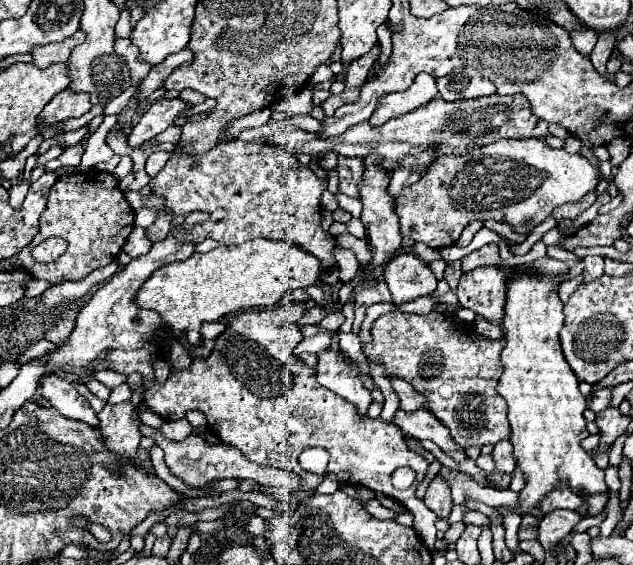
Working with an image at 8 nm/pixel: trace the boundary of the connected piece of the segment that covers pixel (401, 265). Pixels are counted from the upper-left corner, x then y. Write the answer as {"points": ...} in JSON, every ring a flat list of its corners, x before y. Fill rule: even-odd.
{"points":[[412,252,394,256,384,270,384,280,394,304,402,304,436,290,436,276,430,266]]}

